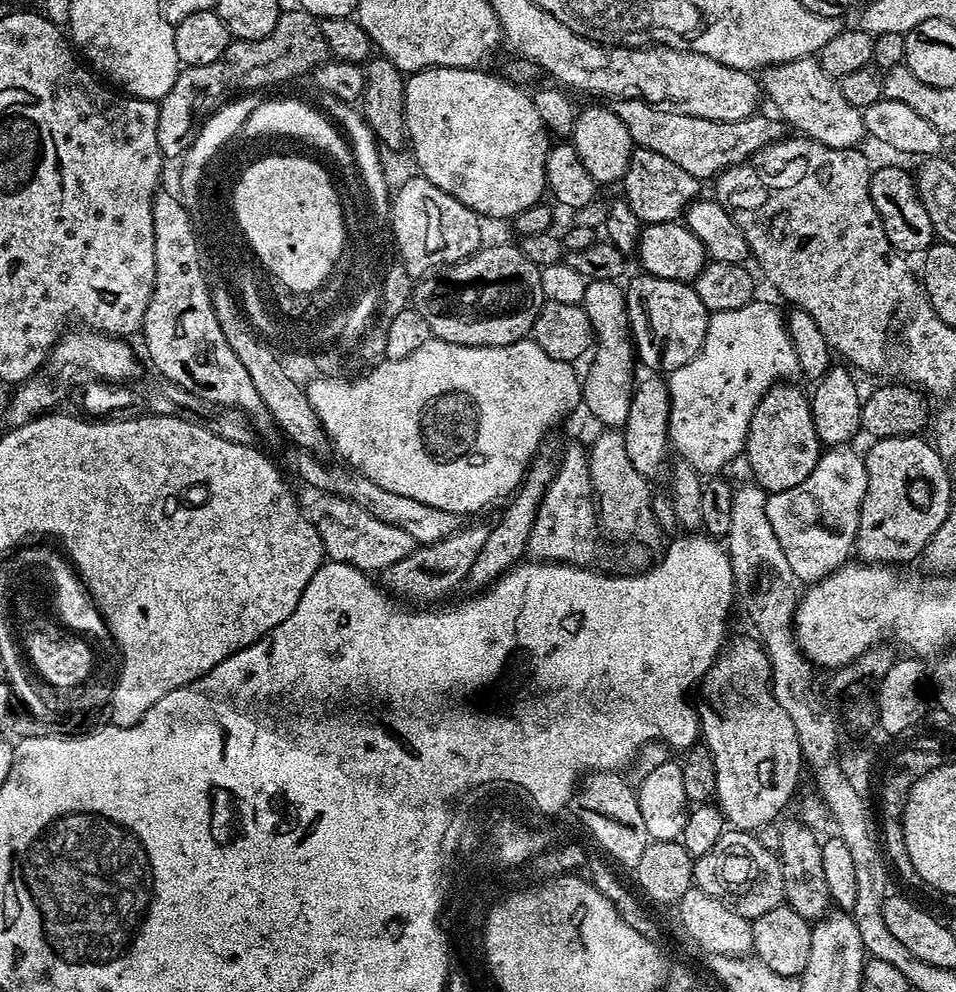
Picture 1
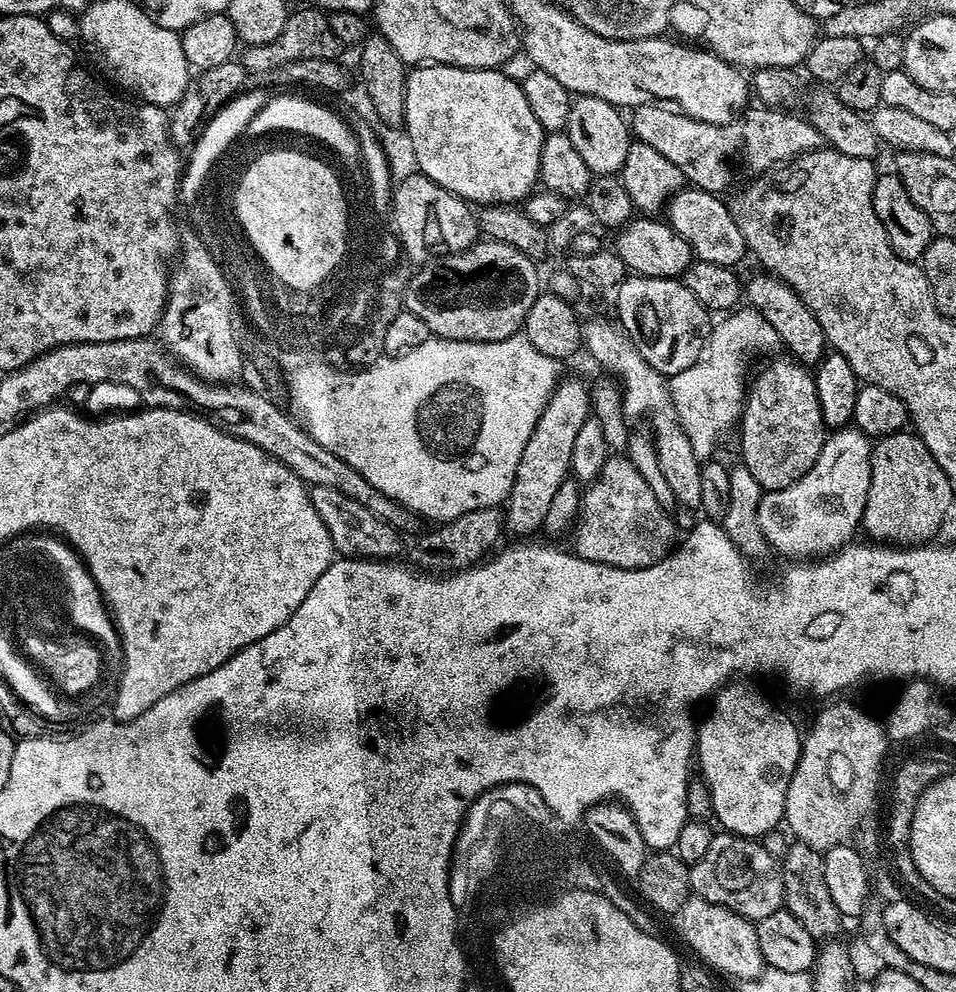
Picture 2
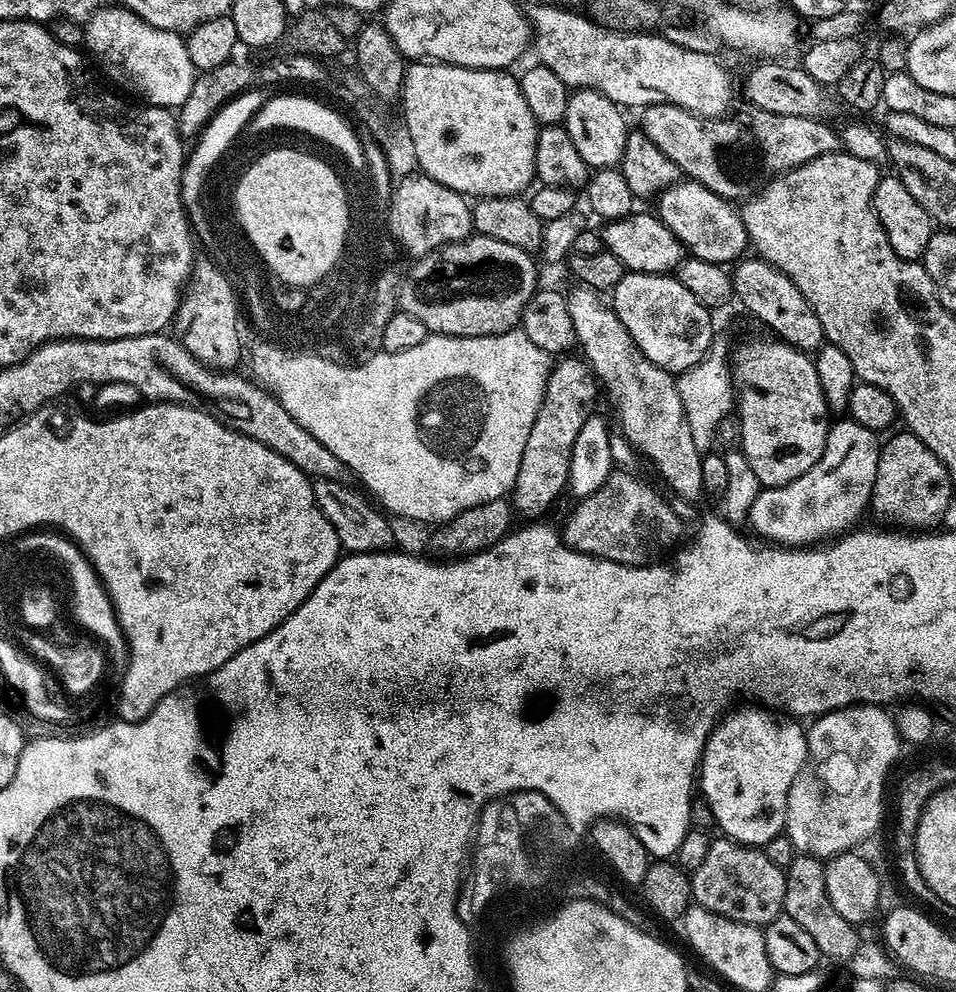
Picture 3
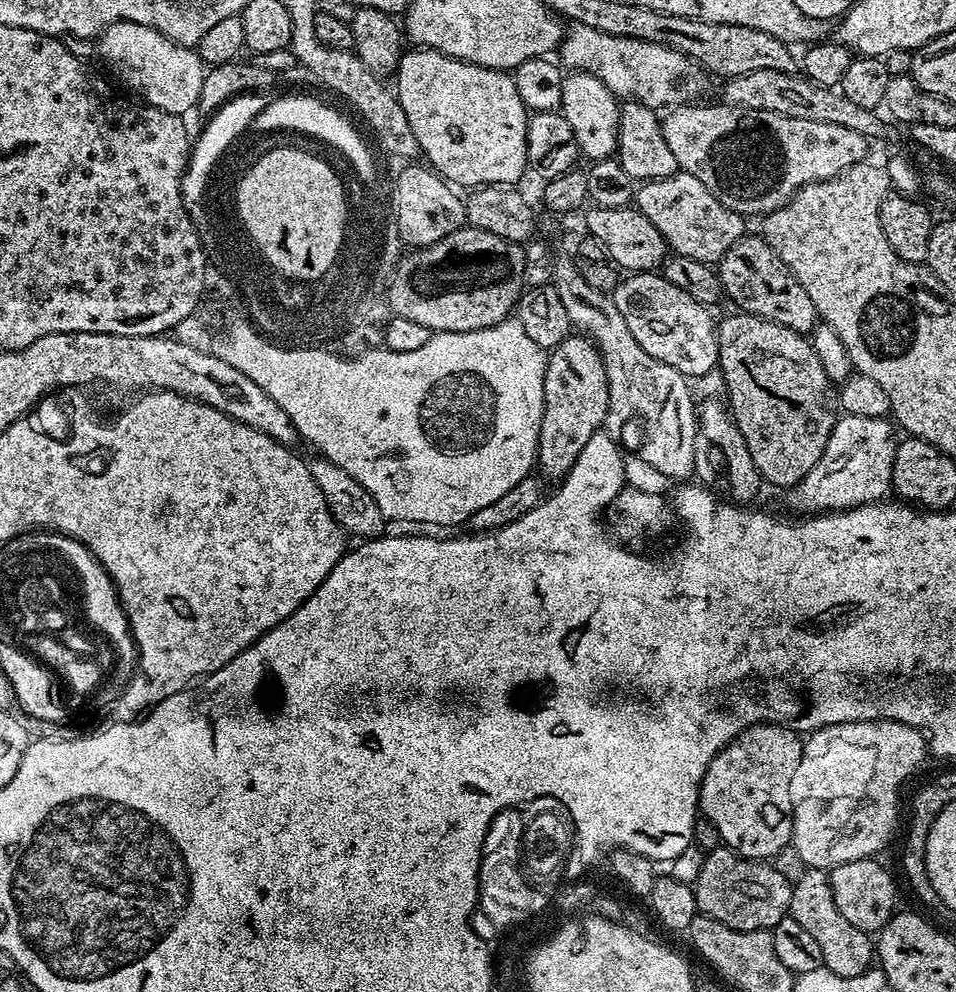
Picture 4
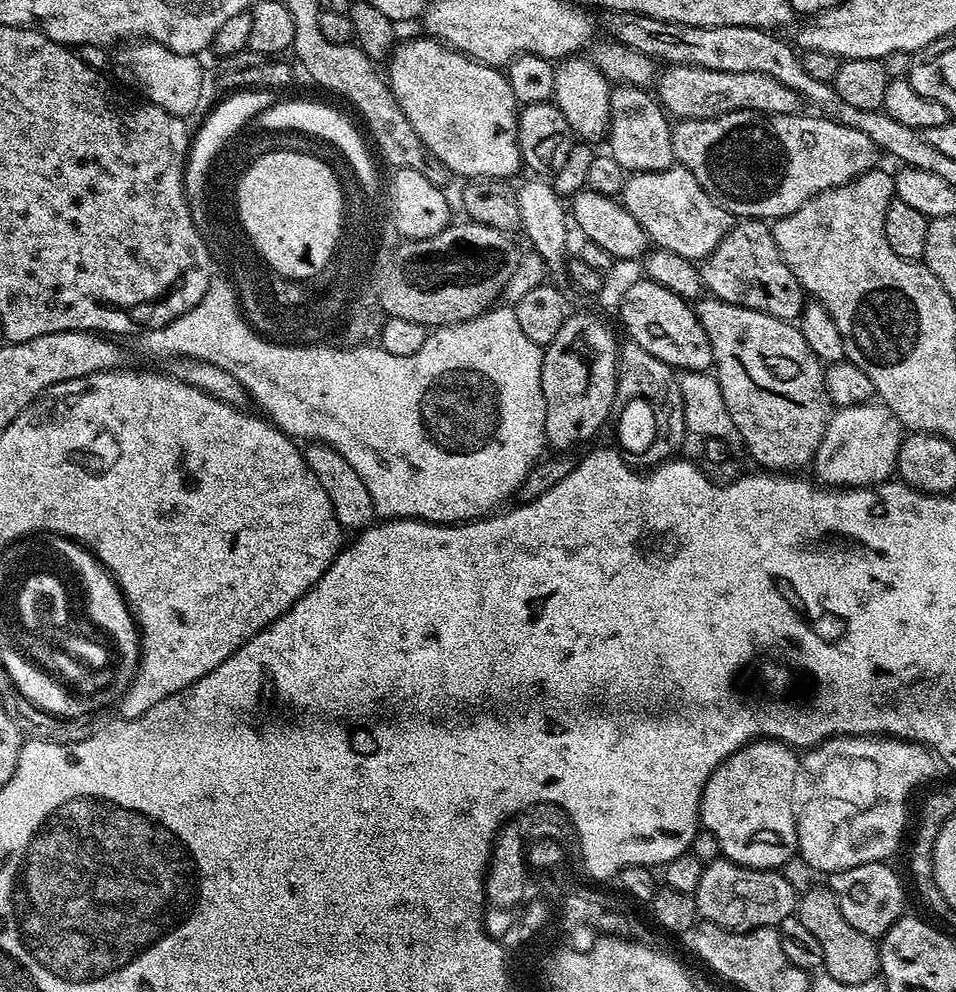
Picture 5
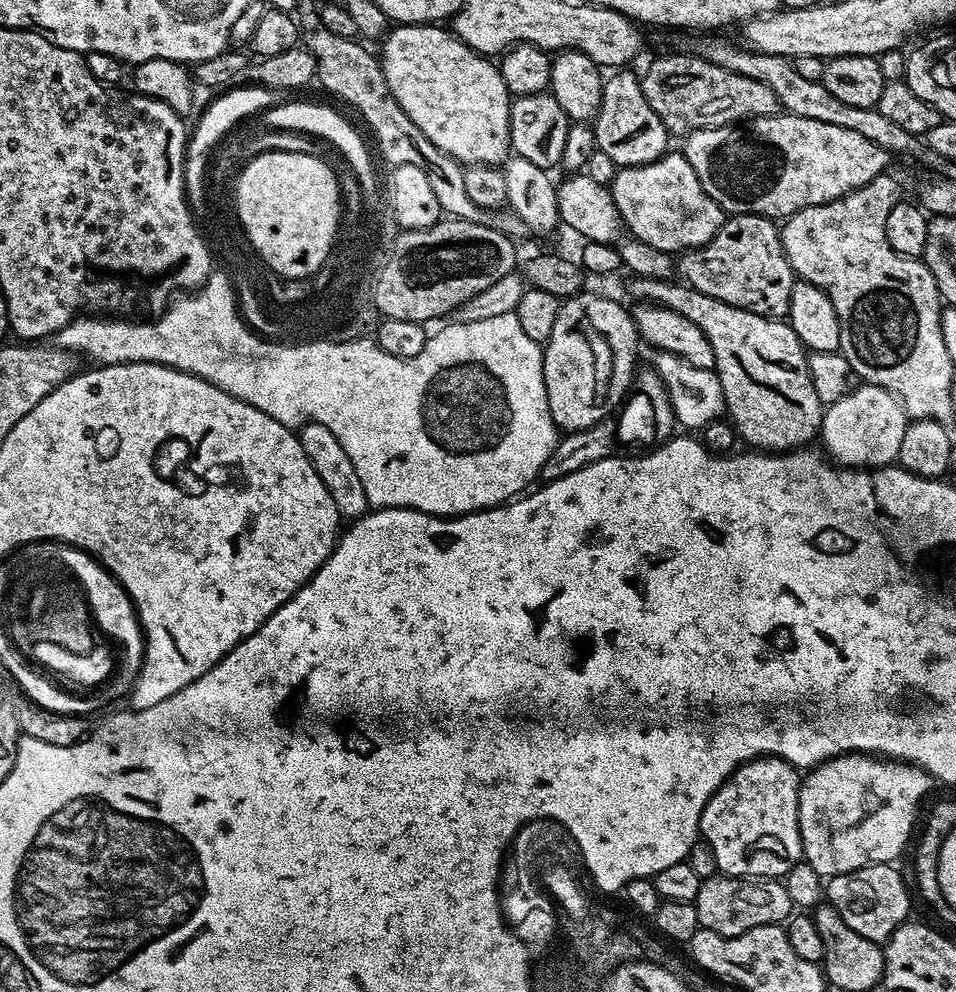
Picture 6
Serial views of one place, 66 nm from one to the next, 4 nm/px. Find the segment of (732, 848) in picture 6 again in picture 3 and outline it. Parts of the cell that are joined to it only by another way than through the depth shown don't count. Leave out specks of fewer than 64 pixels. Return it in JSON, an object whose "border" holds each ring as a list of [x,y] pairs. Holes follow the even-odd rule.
{"border":[[[763,706],[740,707],[729,711],[708,735],[698,769],[698,792],[713,811],[716,828],[724,831],[721,833],[727,839],[735,840],[737,844],[762,846],[785,831],[787,792],[794,776],[806,762],[807,731],[803,723],[781,718],[775,711]]]}

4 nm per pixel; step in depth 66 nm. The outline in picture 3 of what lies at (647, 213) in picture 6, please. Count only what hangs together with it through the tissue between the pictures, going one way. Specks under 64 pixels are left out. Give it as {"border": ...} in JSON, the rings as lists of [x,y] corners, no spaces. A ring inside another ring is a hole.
{"border":[[[684,178],[671,184],[664,192],[659,193],[656,202],[655,215],[680,240],[687,255],[725,266],[745,255],[744,247],[747,249],[750,241],[739,211],[729,201],[706,190],[706,186],[702,186],[697,180]]]}

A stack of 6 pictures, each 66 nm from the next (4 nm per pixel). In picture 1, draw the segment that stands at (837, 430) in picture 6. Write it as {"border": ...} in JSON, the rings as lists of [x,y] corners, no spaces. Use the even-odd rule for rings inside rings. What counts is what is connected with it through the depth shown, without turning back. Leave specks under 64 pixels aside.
{"border":[[[841,446],[825,451],[811,474],[804,477],[800,484],[768,495],[766,516],[778,537],[778,542],[782,545],[782,552],[786,555],[790,570],[793,570],[801,583],[813,584],[824,580],[830,573],[836,572],[841,565],[847,563],[855,549],[861,500],[865,496],[868,475],[863,457],[852,450],[854,449]]]}

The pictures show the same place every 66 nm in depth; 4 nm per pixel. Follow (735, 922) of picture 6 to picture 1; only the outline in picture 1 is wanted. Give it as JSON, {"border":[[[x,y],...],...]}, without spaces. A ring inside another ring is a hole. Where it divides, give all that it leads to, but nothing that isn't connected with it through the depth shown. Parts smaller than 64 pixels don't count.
{"border":[[[725,830],[714,842],[710,854],[695,857],[693,881],[710,898],[718,898],[718,902],[730,906],[734,914],[742,914],[749,922],[784,903],[779,855],[766,850],[753,833],[743,830]]]}

